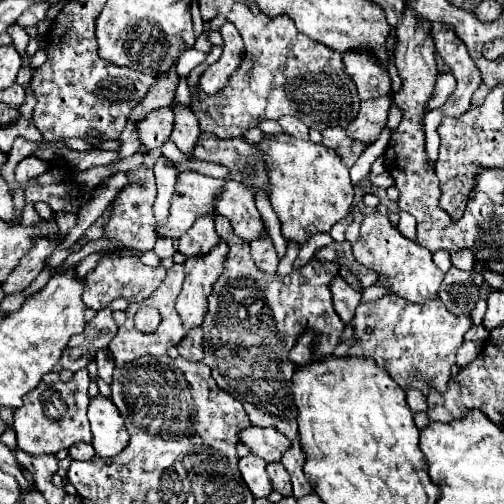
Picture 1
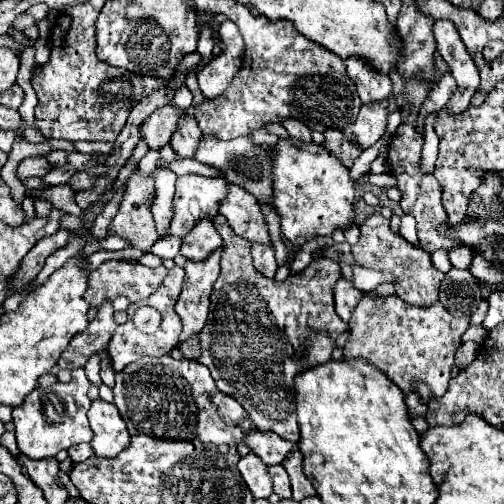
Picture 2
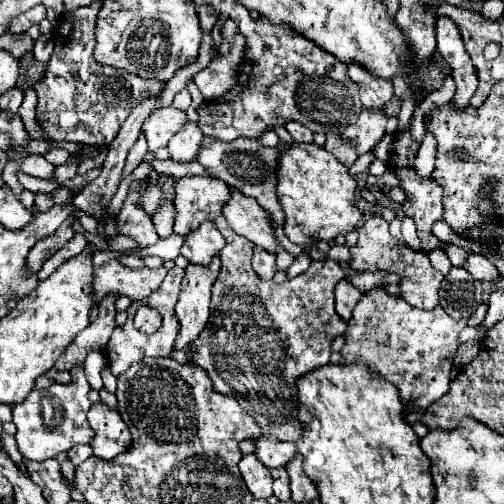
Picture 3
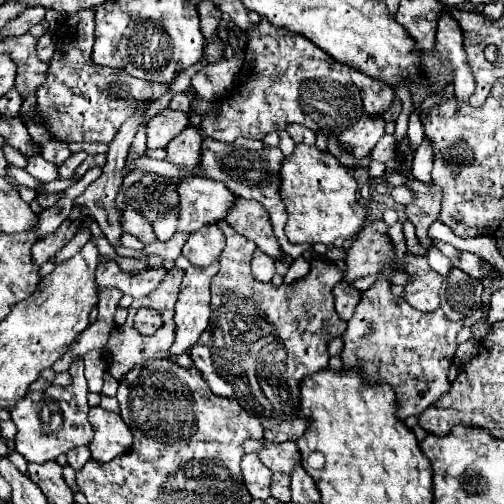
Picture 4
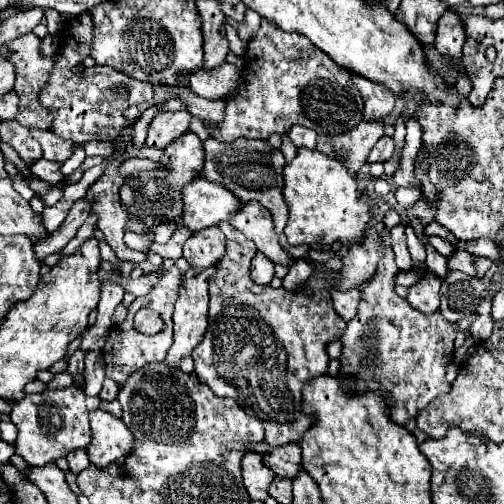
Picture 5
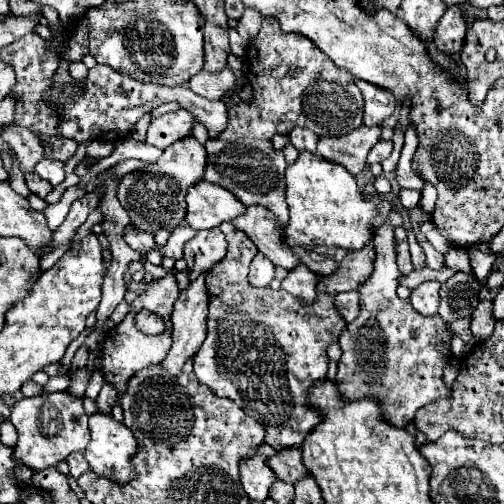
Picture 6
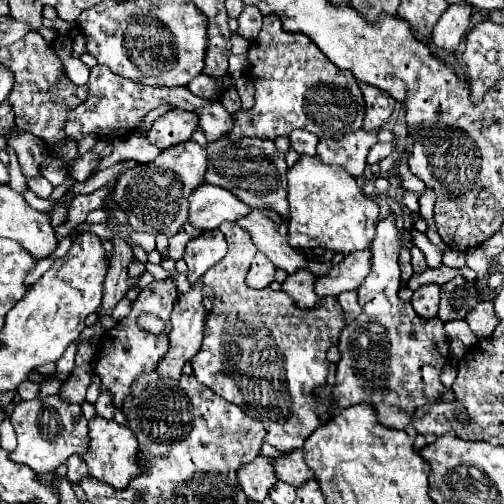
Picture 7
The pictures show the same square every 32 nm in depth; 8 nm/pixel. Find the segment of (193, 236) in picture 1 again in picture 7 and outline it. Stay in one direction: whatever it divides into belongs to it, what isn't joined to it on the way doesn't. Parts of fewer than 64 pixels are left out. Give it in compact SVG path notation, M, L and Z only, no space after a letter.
M206 230L202 236L190 240L184 254L190 284L196 284L196 280L200 280L204 272L214 264L218 264L224 256L226 256L226 240L220 230Z

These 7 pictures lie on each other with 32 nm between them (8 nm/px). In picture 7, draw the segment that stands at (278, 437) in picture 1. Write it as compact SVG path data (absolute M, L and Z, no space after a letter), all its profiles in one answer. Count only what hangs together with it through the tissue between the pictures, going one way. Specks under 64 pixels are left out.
M302 450L286 454L286 458L280 458L274 464L276 464L278 478L284 480L284 482L288 482L294 488L304 486L310 480L316 480L312 468L308 468L306 462L304 462L304 452Z

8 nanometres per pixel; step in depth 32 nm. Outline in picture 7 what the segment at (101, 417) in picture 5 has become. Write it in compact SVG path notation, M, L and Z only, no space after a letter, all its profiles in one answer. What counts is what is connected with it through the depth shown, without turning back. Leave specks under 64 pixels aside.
M100 416L90 420L90 444L88 444L88 452L84 454L84 462L88 466L88 474L94 476L100 482L110 484L112 488L128 488L130 480L136 478L140 474L140 464L138 464L138 442L134 438L134 434L126 428L116 424L114 420L104 420Z

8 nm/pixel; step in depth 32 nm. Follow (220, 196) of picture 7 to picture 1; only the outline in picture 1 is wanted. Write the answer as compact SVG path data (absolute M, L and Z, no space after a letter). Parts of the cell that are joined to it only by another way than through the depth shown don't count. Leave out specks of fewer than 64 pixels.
M184 172L176 180L176 192L172 196L170 216L164 226L156 232L160 238L180 238L196 218L210 214L214 216L216 200L220 198L224 180L208 178L198 172Z

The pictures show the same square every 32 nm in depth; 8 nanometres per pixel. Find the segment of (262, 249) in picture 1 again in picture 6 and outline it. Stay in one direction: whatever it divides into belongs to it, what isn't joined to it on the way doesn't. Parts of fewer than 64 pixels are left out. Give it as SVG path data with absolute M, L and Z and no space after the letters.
M258 252L250 264L248 282L256 288L266 288L266 286L270 286L272 280L274 280L274 264L264 254Z

